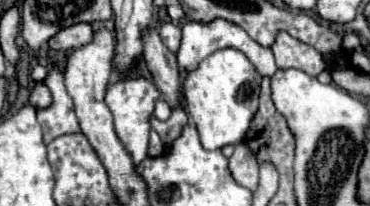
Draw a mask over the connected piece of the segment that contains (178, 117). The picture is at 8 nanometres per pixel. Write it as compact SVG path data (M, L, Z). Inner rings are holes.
M174 107L170 119L164 121L164 123L160 123L154 115L150 117L150 125L152 125L152 129L158 131L158 135L162 137L166 149L168 149L168 145L182 133L182 129L184 129L186 123L188 123L188 113L184 111L184 107Z

